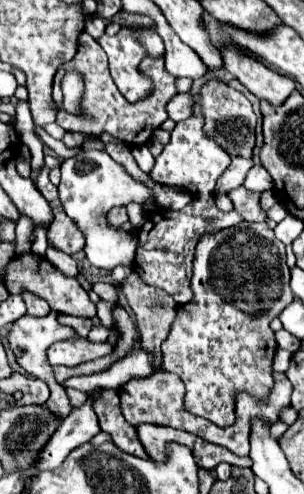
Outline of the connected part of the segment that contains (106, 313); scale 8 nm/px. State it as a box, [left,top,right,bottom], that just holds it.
[96,299,120,329]

